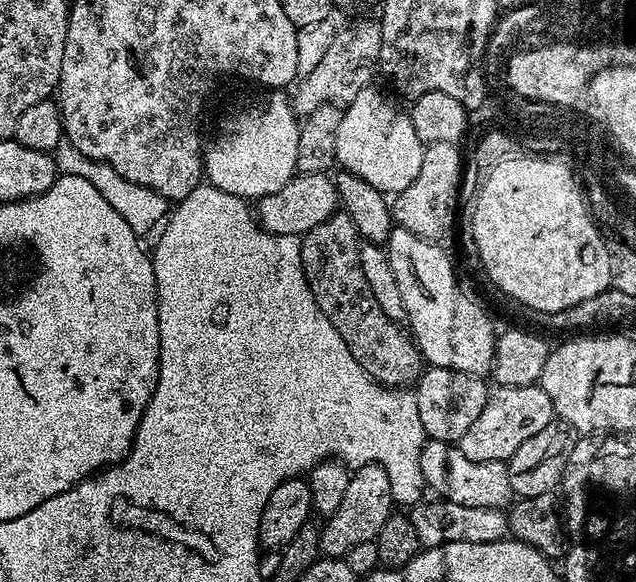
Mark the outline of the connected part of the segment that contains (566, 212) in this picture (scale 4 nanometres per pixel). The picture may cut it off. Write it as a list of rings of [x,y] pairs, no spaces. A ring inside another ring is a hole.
[[[525,157],[493,164],[483,176],[484,184],[472,211],[472,239],[489,281],[533,313],[570,309],[570,305],[578,305],[578,301],[586,301],[586,297],[594,297],[612,286],[609,240],[600,236],[597,220],[574,171],[572,176],[566,164],[555,161],[552,157]]]

